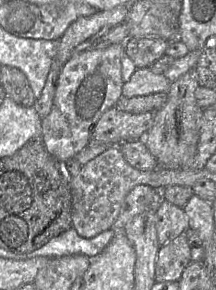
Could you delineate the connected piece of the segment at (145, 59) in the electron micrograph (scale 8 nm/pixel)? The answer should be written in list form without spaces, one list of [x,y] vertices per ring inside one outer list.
[[[160,37],[128,38],[124,42],[124,53],[138,69],[149,68],[163,57],[168,41]]]

